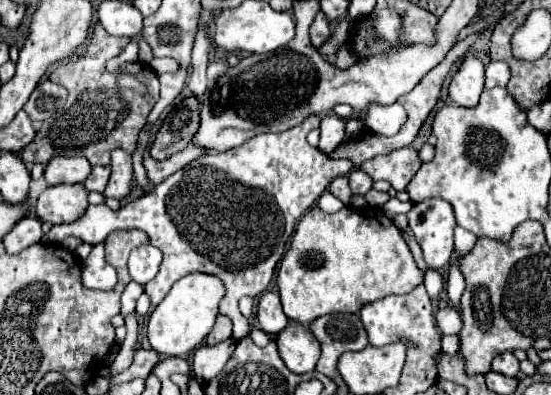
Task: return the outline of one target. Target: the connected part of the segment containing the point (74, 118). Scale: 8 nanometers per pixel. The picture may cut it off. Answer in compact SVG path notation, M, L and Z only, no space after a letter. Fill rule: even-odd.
M100 24L94 26L94 32L90 36L90 42L86 46L84 56L60 62L52 72L50 80L56 84L62 84L68 90L68 100L62 114L56 114L52 120L44 120L38 128L36 140L24 148L20 158L26 164L48 164L54 156L86 156L92 166L96 164L110 164L110 152L114 148L124 148L126 152L134 152L138 142L138 132L146 124L146 116L150 114L152 106L158 100L158 80L154 74L150 74L150 68L134 62L124 64L122 68L136 74L142 82L148 84L148 94L144 98L138 98L130 90L122 90L116 86L116 74L106 68L106 62L122 52L122 48L128 44L128 38L116 38L110 36Z

